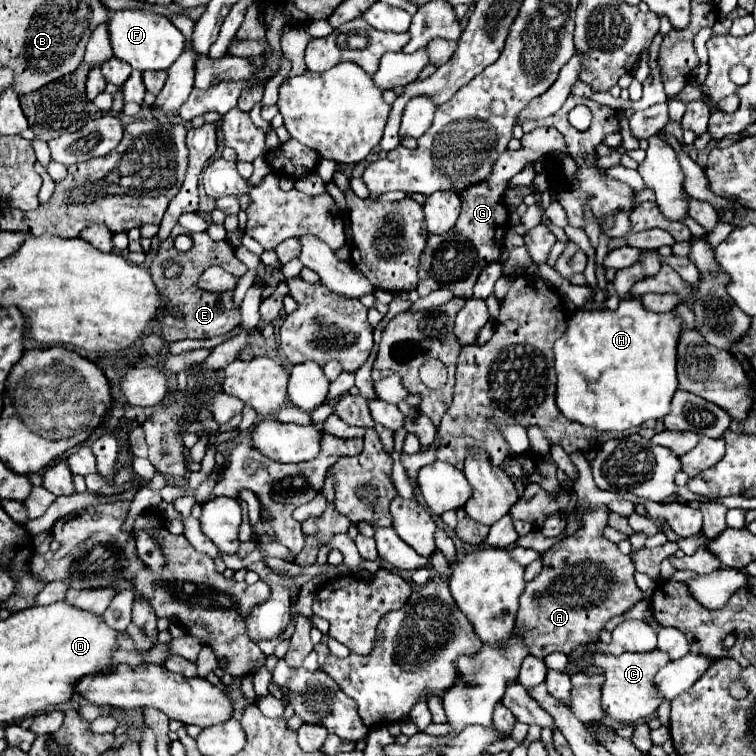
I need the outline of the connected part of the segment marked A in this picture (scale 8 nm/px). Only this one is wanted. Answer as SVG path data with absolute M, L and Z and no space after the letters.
M582 452L570 454L574 466L578 468L578 482L574 484L574 492L588 500L590 512L584 516L584 524L566 540L558 542L548 554L544 554L542 572L528 582L528 588L520 596L520 608L516 616L516 630L524 632L526 646L536 658L546 658L552 652L570 654L574 646L590 642L598 636L598 630L604 624L624 614L634 606L636 600L646 598L636 590L634 582L634 564L630 556L624 556L614 542L604 536L604 528L608 526L608 508L606 502L618 497L634 503L644 500L631 492L602 492L596 488L590 472L590 464Z

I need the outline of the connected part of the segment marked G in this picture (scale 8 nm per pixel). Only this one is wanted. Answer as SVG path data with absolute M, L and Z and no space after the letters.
M536 128L528 134L524 134L522 140L522 150L512 152L506 150L492 166L492 176L486 182L480 182L476 186L468 186L460 194L462 200L462 210L458 216L458 222L452 230L448 230L442 236L430 236L424 248L424 254L420 256L420 266L418 266L418 294L426 296L432 290L438 288L450 288L456 296L460 298L470 298L472 288L476 284L476 278L480 270L488 264L500 258L502 252L502 240L508 230L508 210L504 206L502 194L506 190L508 180L518 174L526 162L536 162L538 158L546 156L550 150L562 150L564 152L564 136L558 130L552 128Z

